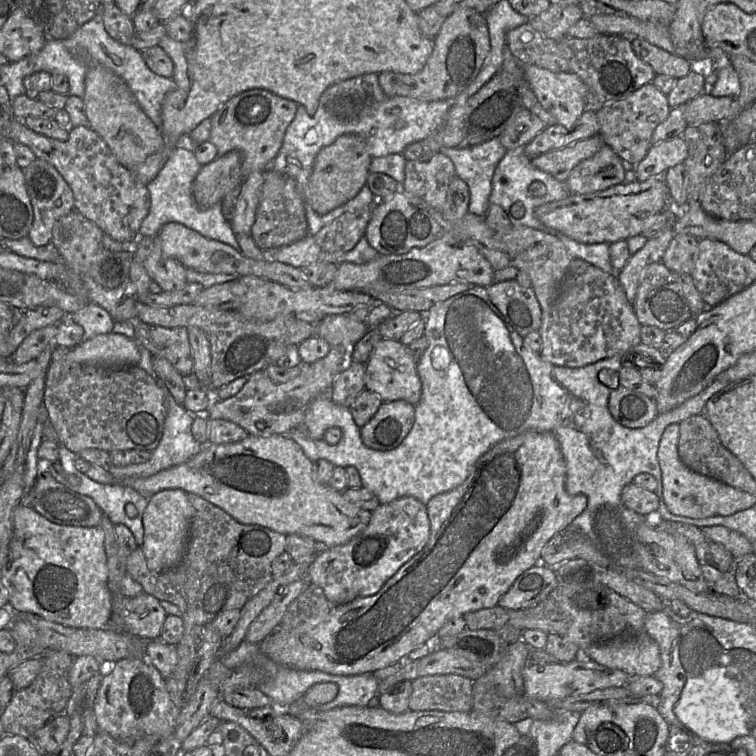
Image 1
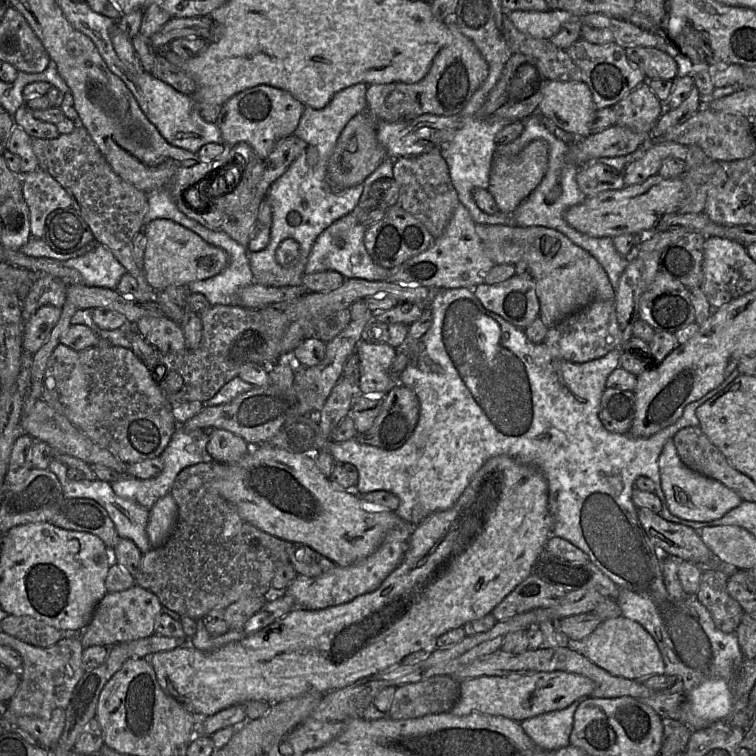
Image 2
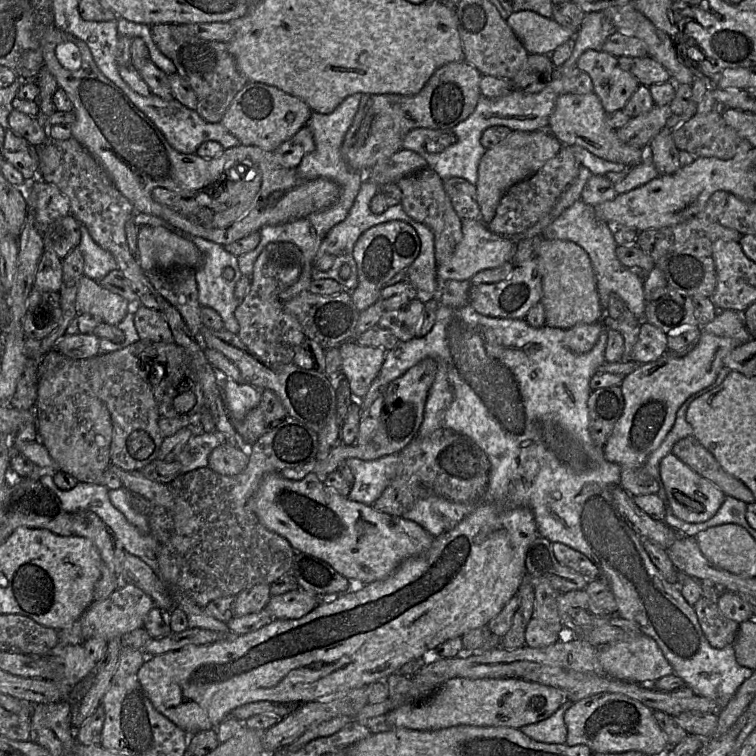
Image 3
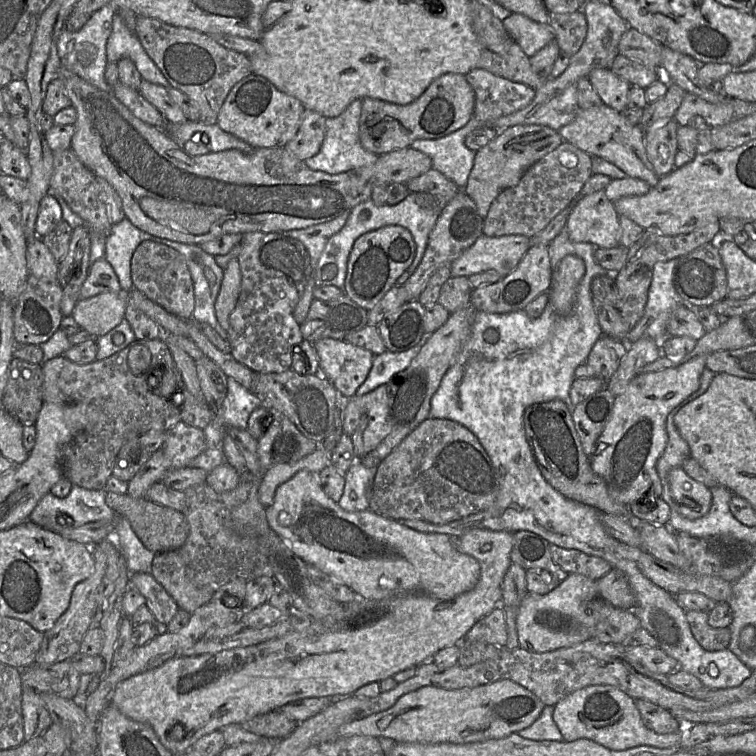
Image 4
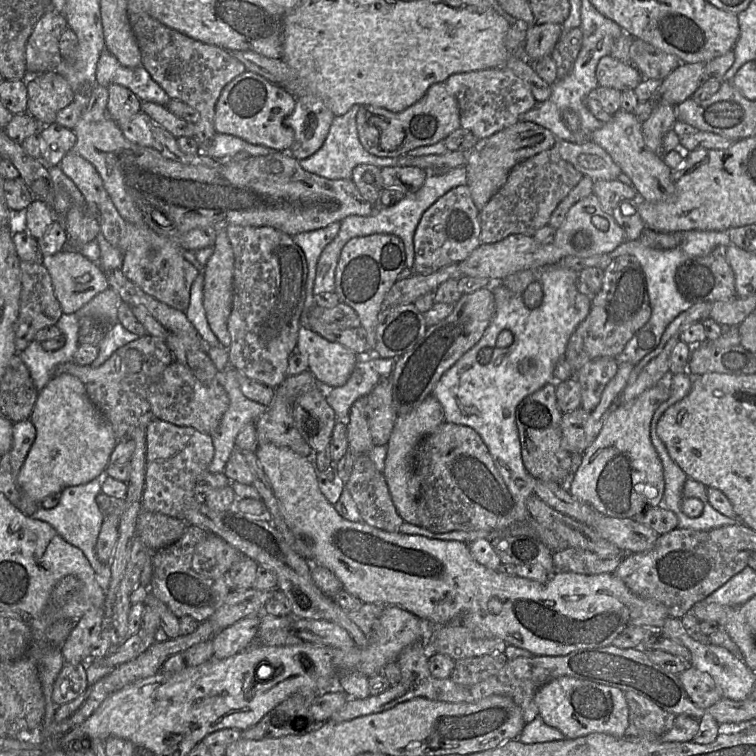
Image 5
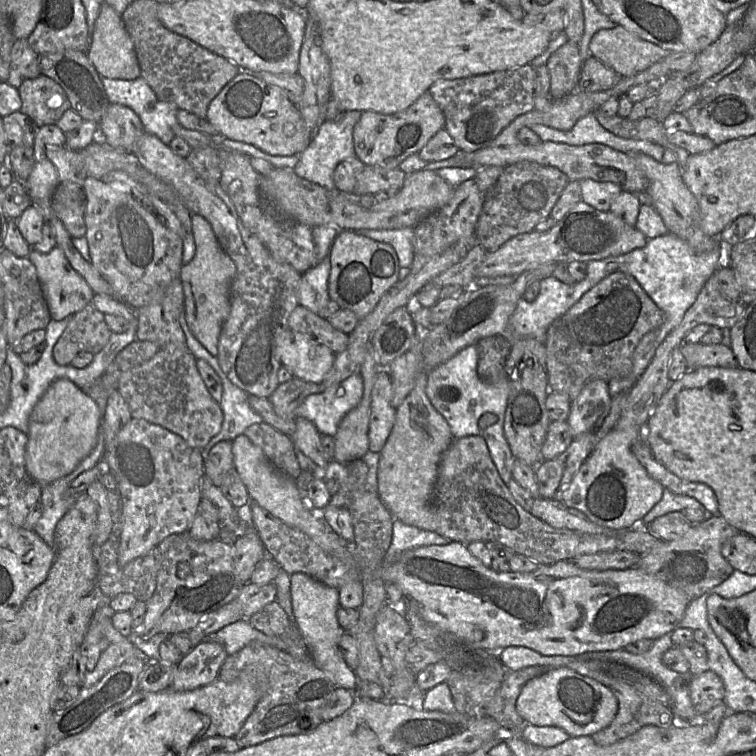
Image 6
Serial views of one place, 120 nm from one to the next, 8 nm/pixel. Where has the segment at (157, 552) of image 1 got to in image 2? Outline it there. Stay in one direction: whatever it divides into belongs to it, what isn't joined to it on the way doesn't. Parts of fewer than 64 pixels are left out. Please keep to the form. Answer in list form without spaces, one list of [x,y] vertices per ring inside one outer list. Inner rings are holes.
[[[171,494],[160,498],[149,510],[146,532],[152,549],[162,546],[170,537],[177,515],[178,507]]]

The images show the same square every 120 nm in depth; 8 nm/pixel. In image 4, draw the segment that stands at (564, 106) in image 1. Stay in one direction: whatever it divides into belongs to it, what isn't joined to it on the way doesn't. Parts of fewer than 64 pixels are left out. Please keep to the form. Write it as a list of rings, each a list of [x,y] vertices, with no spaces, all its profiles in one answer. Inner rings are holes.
[[[604,103],[590,109],[579,109],[576,117],[560,128],[558,133],[564,141],[575,145],[591,156],[598,156],[611,162],[627,176],[641,179],[650,187],[656,186],[660,179],[647,157],[643,129],[639,125],[630,123],[620,112]]]

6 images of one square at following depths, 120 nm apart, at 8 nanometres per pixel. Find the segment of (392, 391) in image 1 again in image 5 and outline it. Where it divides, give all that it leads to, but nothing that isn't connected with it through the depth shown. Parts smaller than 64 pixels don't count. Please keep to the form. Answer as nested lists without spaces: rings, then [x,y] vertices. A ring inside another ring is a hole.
[[[303,326],[299,328],[295,350],[307,359],[308,371],[312,373],[319,385],[326,389],[343,386],[358,361],[358,355],[349,348],[339,343],[330,342]]]

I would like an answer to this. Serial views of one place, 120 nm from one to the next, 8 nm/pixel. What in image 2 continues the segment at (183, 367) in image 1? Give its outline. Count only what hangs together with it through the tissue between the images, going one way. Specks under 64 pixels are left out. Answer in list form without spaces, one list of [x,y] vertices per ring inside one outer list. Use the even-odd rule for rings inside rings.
[[[142,317],[137,321],[140,335],[163,353],[180,353],[187,349],[182,327],[168,317]]]

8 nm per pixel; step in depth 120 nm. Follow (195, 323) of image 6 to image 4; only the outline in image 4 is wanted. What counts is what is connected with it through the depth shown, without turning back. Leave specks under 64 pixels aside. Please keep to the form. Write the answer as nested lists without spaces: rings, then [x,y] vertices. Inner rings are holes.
[[[230,260],[224,269],[220,290],[214,304],[217,321],[226,332],[228,332],[230,326],[229,316],[239,297],[241,278],[238,260]]]

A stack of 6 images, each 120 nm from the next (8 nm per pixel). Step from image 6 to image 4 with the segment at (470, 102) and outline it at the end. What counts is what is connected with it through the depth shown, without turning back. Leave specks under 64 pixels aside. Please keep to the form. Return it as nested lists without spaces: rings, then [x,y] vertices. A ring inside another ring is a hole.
[[[475,68],[465,77],[475,92],[473,116],[484,126],[493,126],[501,116],[525,108],[535,96],[535,89],[531,86],[496,76],[484,69]]]

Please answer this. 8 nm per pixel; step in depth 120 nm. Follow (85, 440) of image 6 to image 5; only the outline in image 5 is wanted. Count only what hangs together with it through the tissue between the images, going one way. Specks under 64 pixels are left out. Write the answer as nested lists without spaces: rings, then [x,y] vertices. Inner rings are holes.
[[[65,373],[53,376],[39,392],[29,419],[36,428],[36,436],[19,471],[17,483],[33,502],[40,505],[51,494],[105,475],[118,440],[77,377]]]

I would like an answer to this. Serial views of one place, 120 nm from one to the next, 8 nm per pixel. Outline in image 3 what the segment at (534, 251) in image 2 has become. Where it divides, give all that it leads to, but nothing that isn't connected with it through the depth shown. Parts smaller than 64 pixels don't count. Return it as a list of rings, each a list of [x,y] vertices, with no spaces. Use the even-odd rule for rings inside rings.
[[[544,239],[537,264],[542,276],[542,297],[545,325],[567,330],[579,324],[601,321],[604,311],[596,286],[596,277],[586,251],[571,241]]]

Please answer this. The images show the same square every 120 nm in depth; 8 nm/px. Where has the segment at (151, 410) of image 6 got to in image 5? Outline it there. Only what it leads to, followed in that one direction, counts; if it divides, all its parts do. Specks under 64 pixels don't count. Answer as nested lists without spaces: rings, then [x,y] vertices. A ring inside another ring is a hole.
[[[177,361],[171,363],[160,379],[149,386],[147,398],[155,419],[191,427],[207,435],[218,428],[229,405],[228,396],[219,382],[203,383]]]

